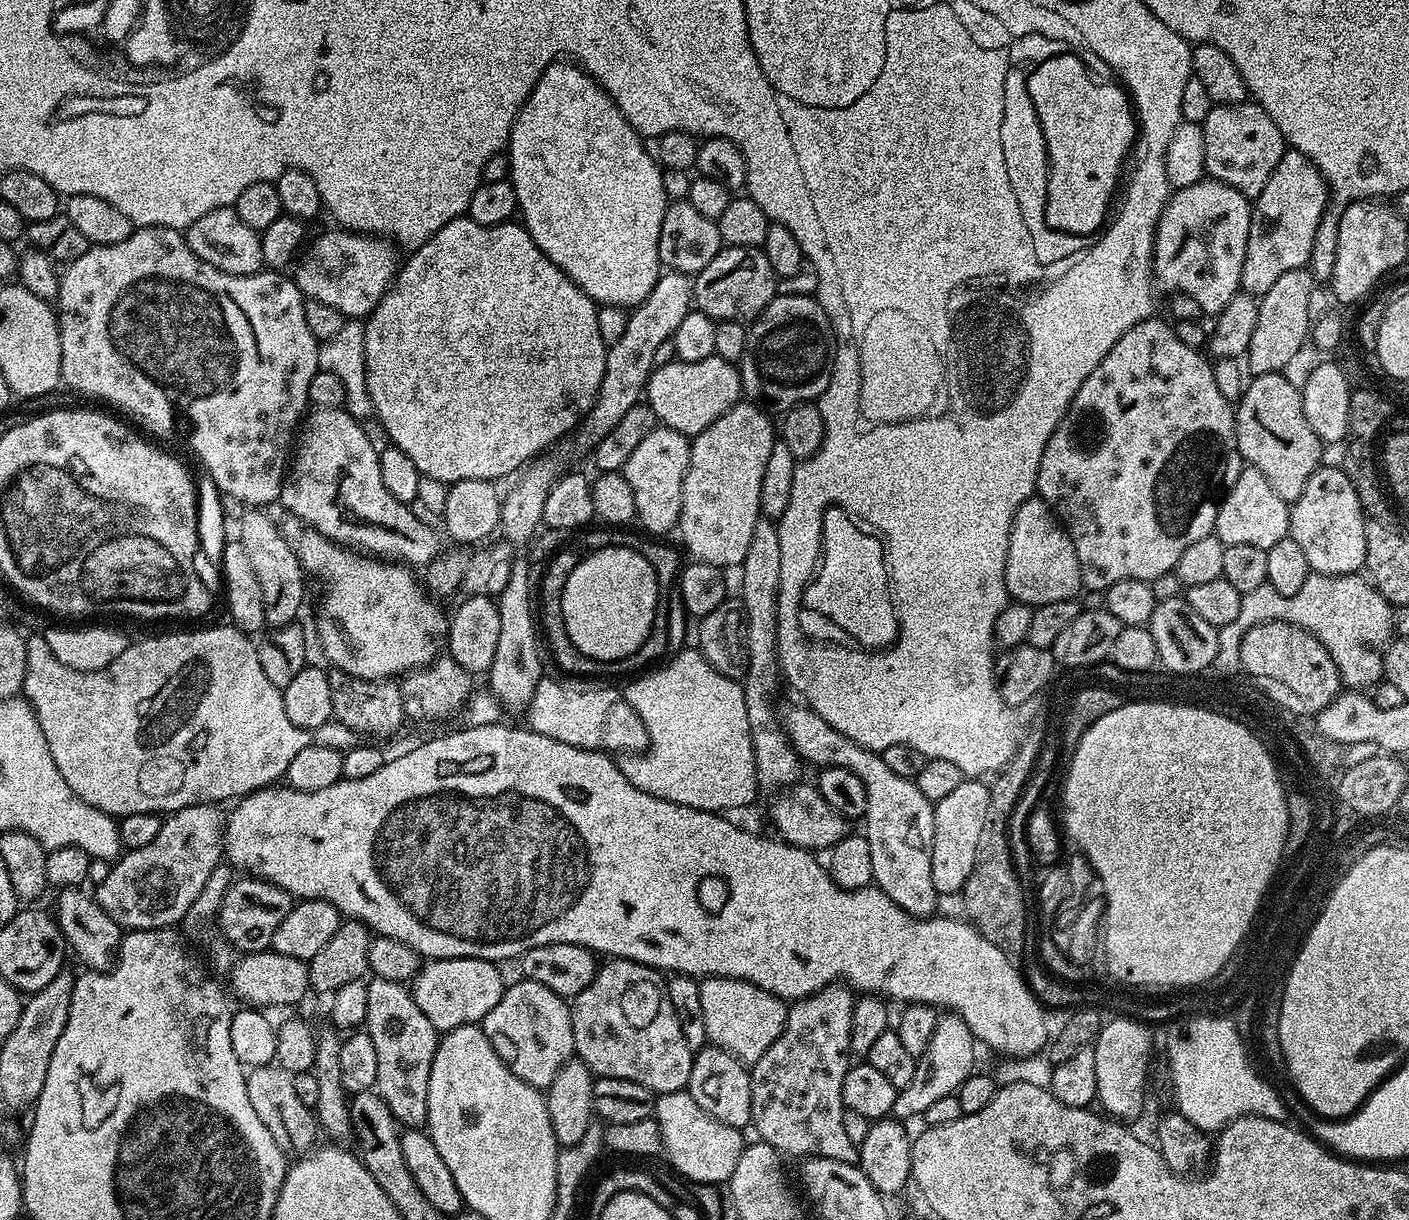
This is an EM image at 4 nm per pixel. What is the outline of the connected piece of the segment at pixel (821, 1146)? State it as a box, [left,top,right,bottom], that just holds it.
[750,983,860,1165]

